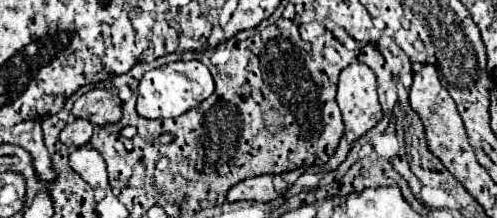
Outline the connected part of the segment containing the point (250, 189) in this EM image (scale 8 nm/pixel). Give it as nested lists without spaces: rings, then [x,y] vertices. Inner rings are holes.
[[[261,174],[261,176],[251,176],[249,180],[241,180],[235,184],[227,200],[237,202],[237,200],[255,200],[255,202],[271,202],[279,196],[281,192],[273,186],[273,176],[271,174]]]

